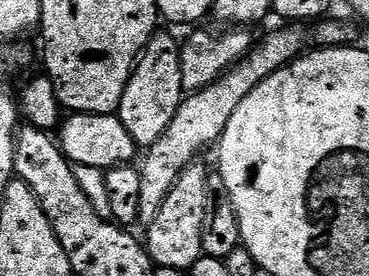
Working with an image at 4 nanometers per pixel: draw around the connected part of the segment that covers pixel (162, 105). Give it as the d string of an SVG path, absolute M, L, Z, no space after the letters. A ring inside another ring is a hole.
M154 33L153 39L141 51L123 92L123 100L115 111L123 128L131 132L131 140L135 140L139 148L148 148L155 144L155 140L159 140L159 136L163 136L163 132L167 132L167 124L175 120L175 112L181 106L181 99L186 93L183 88L181 47L178 39L161 33Z

